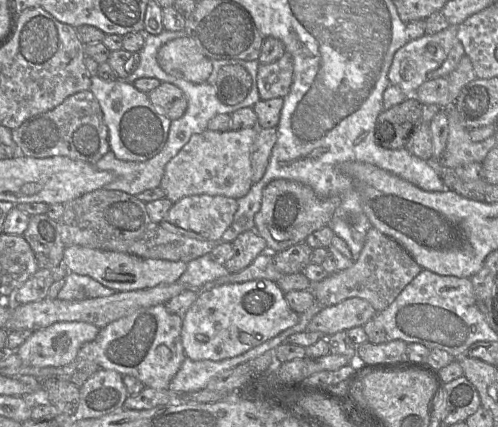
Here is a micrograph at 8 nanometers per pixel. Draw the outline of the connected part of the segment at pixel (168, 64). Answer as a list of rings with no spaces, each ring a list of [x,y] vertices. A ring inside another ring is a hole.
[[[188,36],[164,44],[158,51],[157,61],[167,74],[197,84],[206,82],[213,71],[212,60]]]

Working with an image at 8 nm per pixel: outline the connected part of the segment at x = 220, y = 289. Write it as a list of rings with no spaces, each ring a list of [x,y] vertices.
[[[259,279],[199,290],[195,302],[182,316],[181,341],[185,356],[193,361],[220,361],[274,338],[293,327],[299,315],[293,311],[276,282]]]

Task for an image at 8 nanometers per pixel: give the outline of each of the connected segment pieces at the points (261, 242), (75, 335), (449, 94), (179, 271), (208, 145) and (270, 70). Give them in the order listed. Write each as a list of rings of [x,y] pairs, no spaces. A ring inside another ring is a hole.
[[[254,230],[239,234],[231,244],[231,256],[224,265],[229,273],[248,267],[267,247],[265,239]]]
[[[57,322],[33,331],[16,353],[27,366],[63,367],[76,358],[85,343],[94,340],[98,332],[98,327],[87,322]]]
[[[464,55],[452,72],[436,79],[427,79],[418,87],[414,96],[421,104],[435,104],[441,109],[447,108],[457,98],[461,89],[476,78],[470,58]]]
[[[79,245],[66,246],[63,265],[70,272],[89,276],[105,287],[117,292],[133,291],[175,283],[187,269],[187,263],[163,259],[148,259],[134,255],[89,248]]]
[[[258,127],[193,134],[166,165],[160,187],[172,203],[192,195],[220,195],[234,199],[245,196],[252,186],[251,148]]]
[[[287,51],[273,63],[260,63],[257,72],[260,98],[270,100],[287,96],[293,82],[293,71],[293,58]]]

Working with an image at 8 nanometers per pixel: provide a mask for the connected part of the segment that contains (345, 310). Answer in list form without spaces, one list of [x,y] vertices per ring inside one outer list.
[[[349,298],[321,310],[310,321],[306,331],[322,332],[331,336],[354,327],[363,327],[375,317],[376,313],[368,301],[361,298]]]

